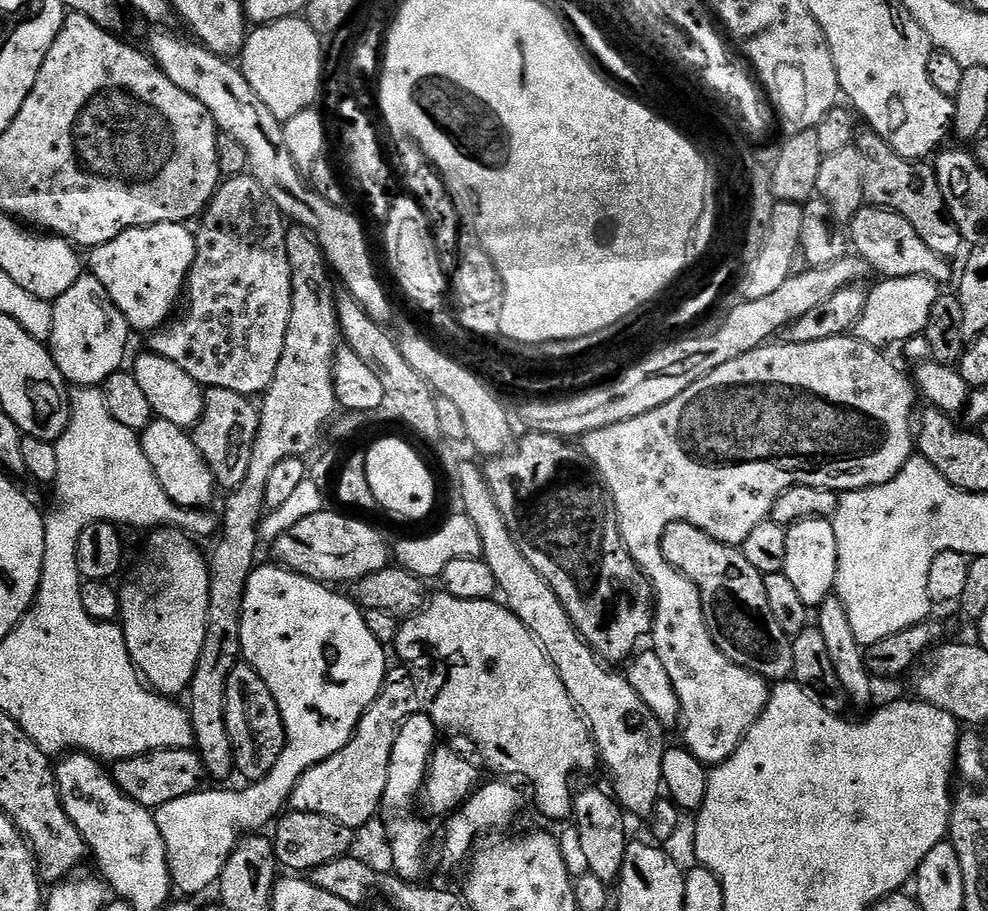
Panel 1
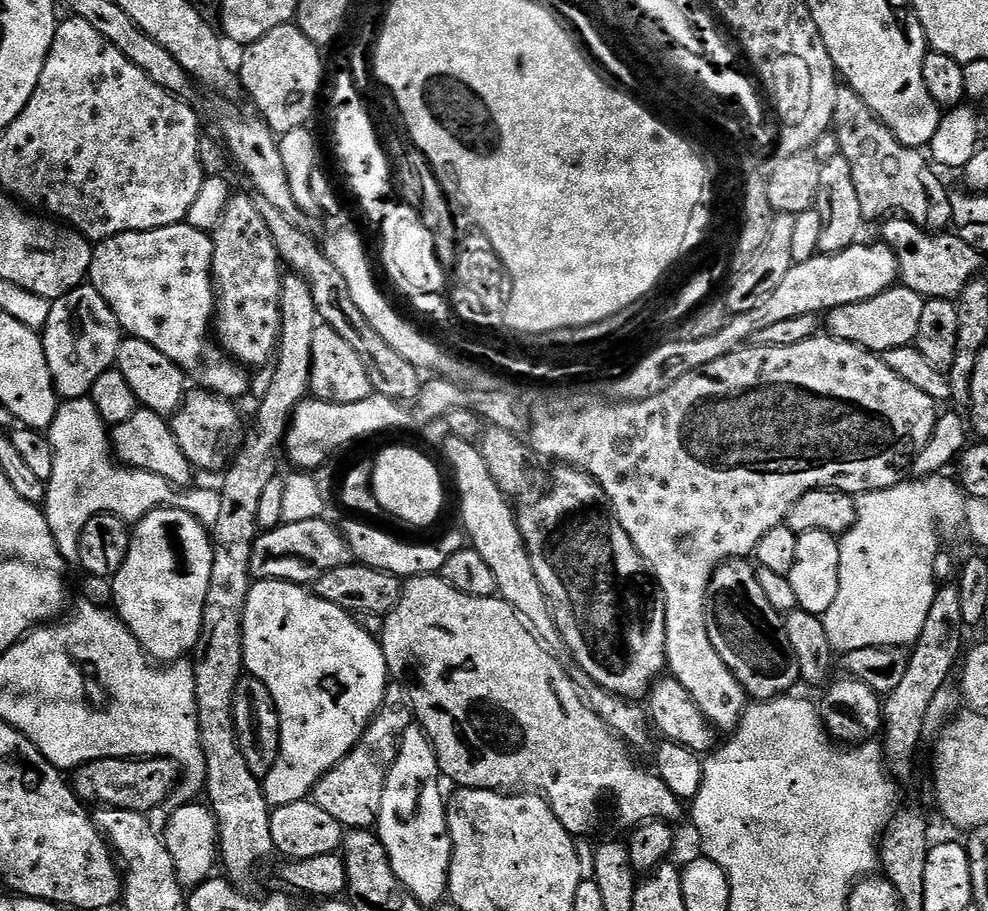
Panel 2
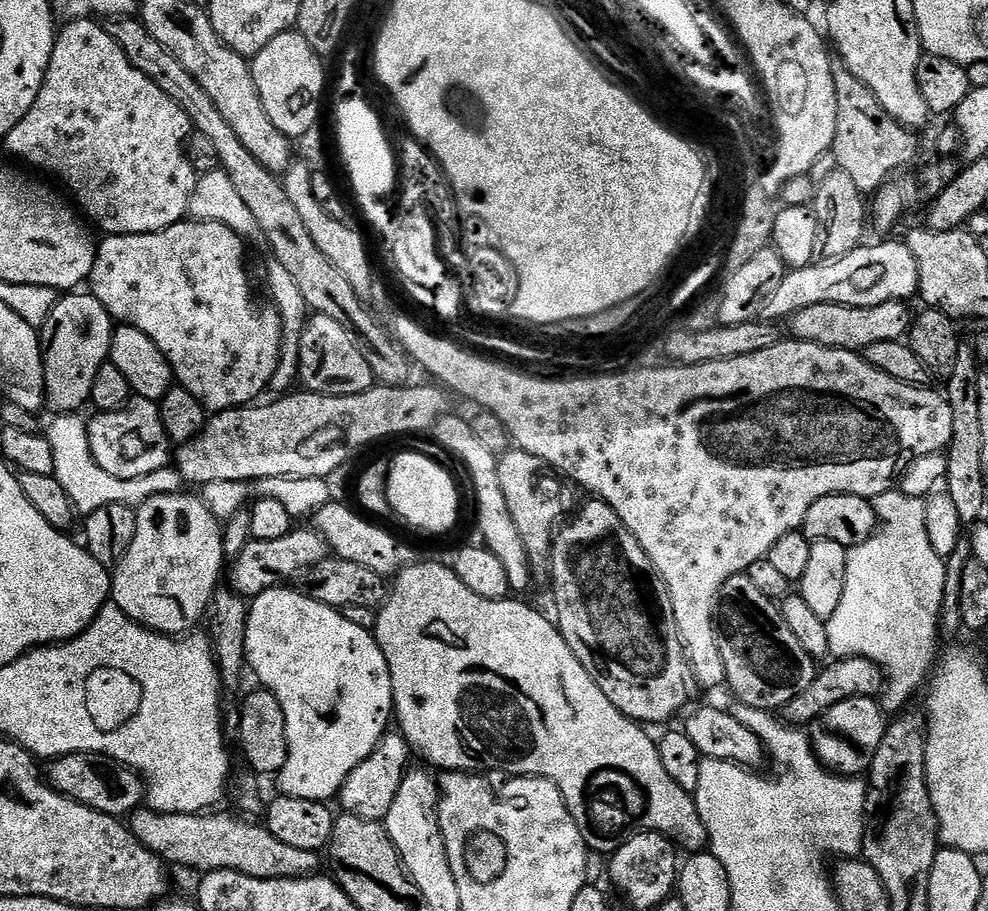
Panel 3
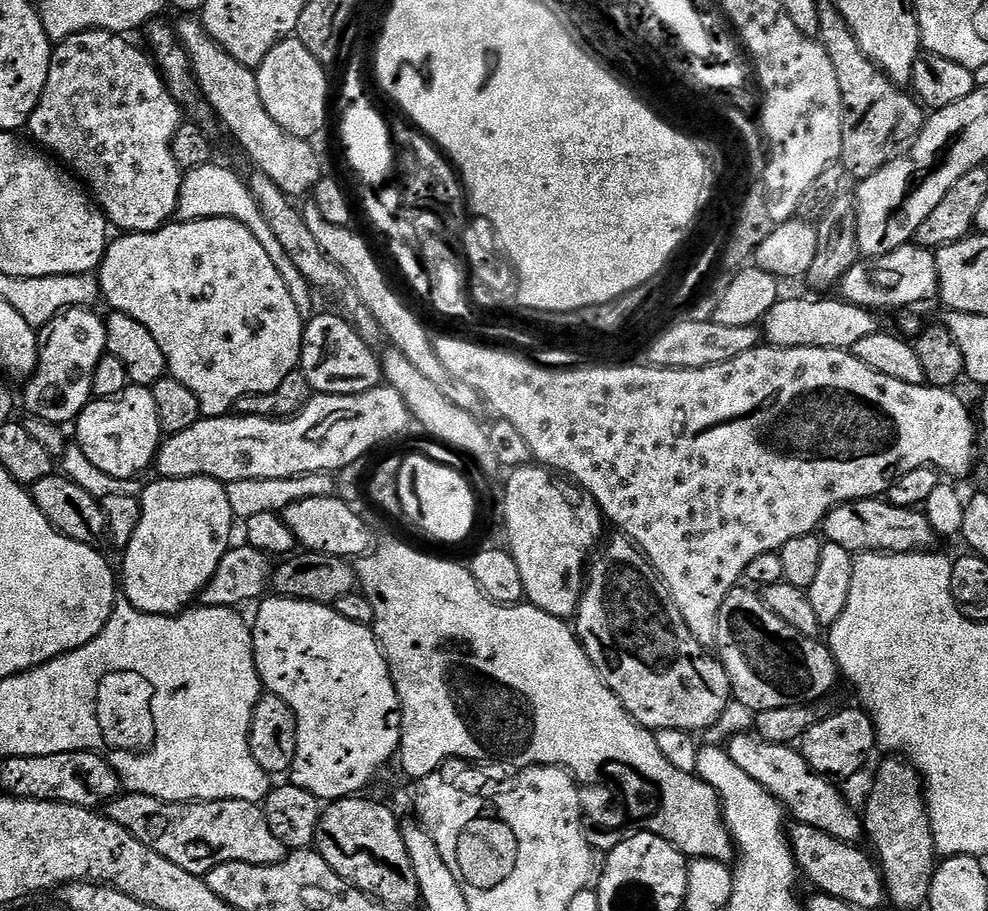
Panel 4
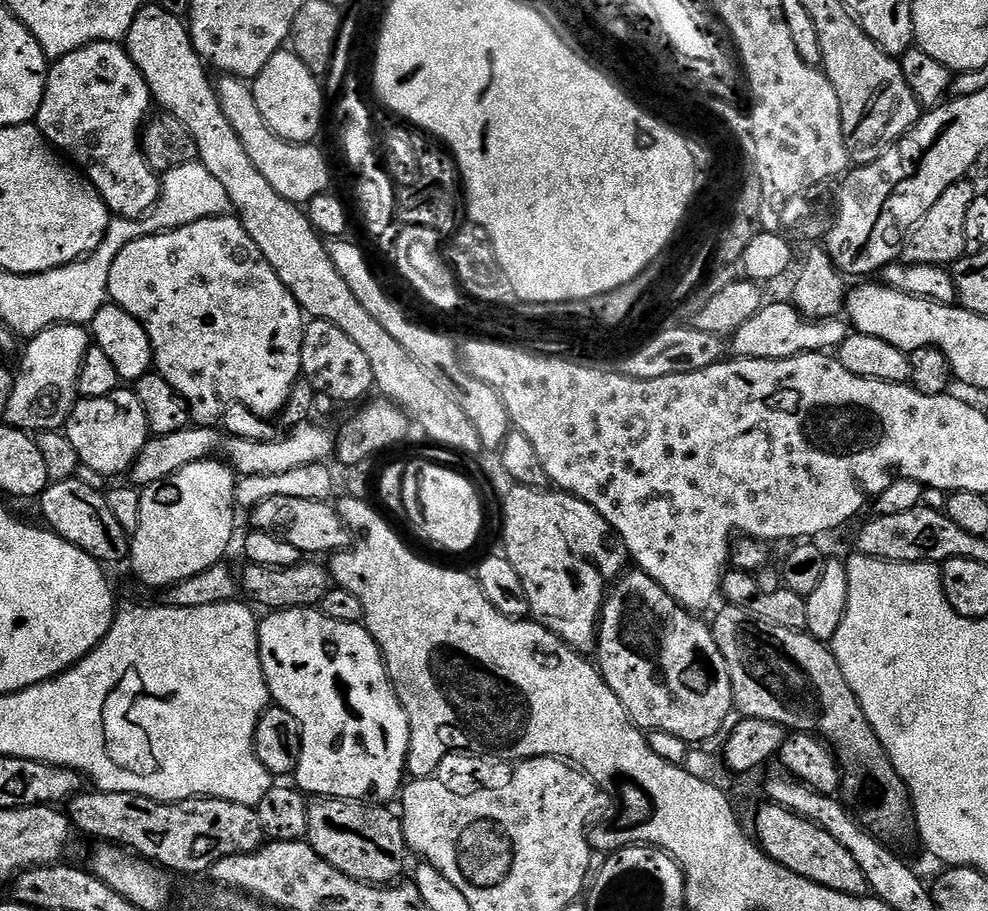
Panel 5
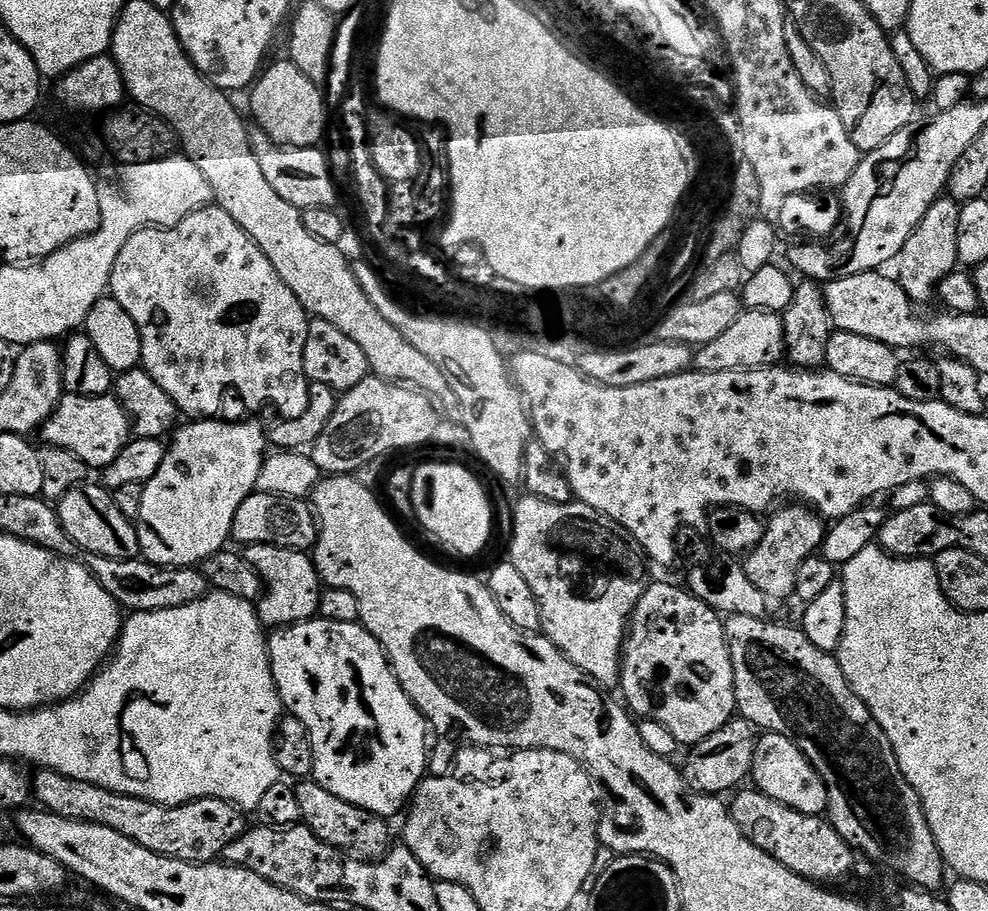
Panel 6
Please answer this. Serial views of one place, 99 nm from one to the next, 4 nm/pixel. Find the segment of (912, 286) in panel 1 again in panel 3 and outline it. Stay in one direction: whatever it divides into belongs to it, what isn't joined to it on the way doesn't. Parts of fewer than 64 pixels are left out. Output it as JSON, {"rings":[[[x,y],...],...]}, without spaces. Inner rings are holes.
{"rings":[[[902,300],[882,302],[882,306],[806,306],[790,318],[791,339],[805,340],[811,344],[821,344],[827,348],[844,348],[847,352],[860,352],[878,342],[903,341],[909,335],[914,321],[913,313],[908,313],[909,305]]]}

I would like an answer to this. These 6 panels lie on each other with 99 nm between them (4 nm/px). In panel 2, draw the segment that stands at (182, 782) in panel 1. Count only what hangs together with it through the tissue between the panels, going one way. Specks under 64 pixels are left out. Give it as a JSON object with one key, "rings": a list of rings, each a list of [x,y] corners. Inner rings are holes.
{"rings":[[[161,756],[143,758],[102,758],[86,762],[71,773],[73,792],[89,805],[105,808],[125,808],[131,812],[152,814],[159,804],[168,804],[172,793],[180,787],[182,773],[179,764]]]}

